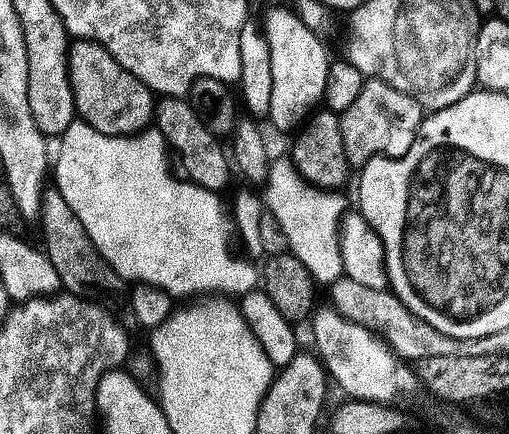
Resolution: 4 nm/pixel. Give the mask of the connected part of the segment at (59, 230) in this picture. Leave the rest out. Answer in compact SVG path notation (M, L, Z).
M53 188L44 193L39 224L43 228L43 238L47 244L47 259L51 261L53 268L57 268L57 276L66 293L100 304L110 303L110 298L122 296L125 289L123 279L107 263L105 256L97 252L97 244L89 240L89 232L85 232L85 226L77 219L69 204L65 203L65 198L59 194L58 189Z

